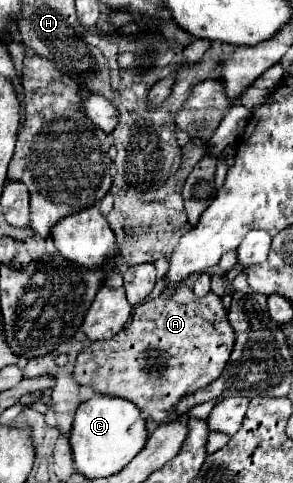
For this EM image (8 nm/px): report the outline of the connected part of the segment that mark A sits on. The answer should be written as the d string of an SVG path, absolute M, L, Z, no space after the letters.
M180 282L174 288L166 288L158 298L146 300L136 306L132 320L110 340L92 342L82 354L78 354L74 378L82 386L90 386L98 394L112 394L132 400L146 418L156 420L158 424L166 422L182 396L196 392L218 378L224 364L230 358L234 348L234 330L226 318L226 308L222 298L216 294L206 294L198 298L192 294L192 288L186 282Z

